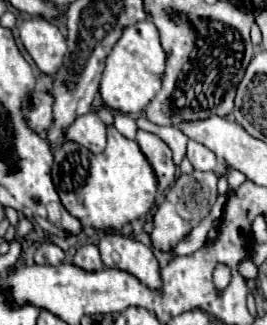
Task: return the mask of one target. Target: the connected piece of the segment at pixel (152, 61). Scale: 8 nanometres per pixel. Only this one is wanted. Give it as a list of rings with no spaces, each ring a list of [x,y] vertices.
[[[141,20],[133,26],[127,26],[105,60],[99,84],[103,104],[109,110],[121,114],[139,114],[161,88],[165,58],[167,56],[163,56],[163,48],[159,44],[159,30],[155,28],[155,24],[151,24],[151,20]]]

